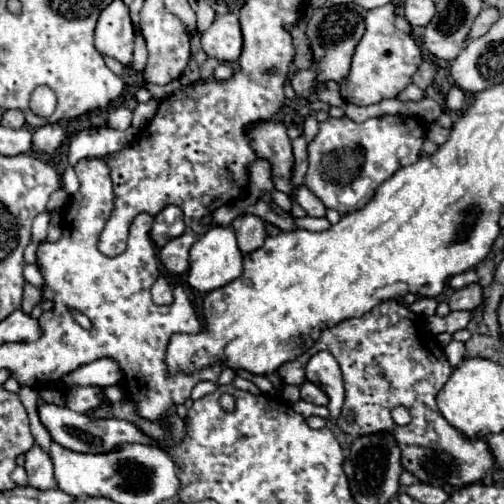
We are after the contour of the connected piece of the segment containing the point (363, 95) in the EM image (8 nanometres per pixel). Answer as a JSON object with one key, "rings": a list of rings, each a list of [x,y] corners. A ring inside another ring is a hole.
{"rings":[[[384,4],[380,8],[368,10],[366,16],[366,32],[356,46],[354,58],[352,58],[352,68],[350,74],[344,80],[342,88],[342,98],[350,104],[356,106],[370,106],[378,104],[384,98],[396,98],[398,92],[402,92],[408,84],[412,74],[416,72],[418,64],[422,62],[420,48],[416,42],[400,32],[394,24],[396,18],[396,6],[394,4]]]}

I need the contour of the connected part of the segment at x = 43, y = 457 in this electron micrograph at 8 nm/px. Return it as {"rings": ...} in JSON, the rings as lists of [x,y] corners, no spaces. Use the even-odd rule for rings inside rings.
{"rings":[[[32,446],[26,452],[26,464],[24,464],[28,478],[30,478],[30,486],[38,488],[38,490],[48,490],[48,488],[56,488],[56,480],[54,480],[54,468],[52,468],[52,460],[48,456],[48,452],[44,452],[40,446]]]}

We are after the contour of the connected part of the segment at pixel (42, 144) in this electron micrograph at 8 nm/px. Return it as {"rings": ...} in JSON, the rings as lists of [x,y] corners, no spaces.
{"rings":[[[60,122],[36,128],[34,130],[34,150],[52,154],[56,148],[62,146],[62,142],[66,140],[66,134],[68,134],[68,128],[66,124],[60,124]]]}

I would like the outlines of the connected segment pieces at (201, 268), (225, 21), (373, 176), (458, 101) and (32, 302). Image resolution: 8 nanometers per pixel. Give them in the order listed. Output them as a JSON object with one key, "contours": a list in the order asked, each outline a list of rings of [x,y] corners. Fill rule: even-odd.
{"contours":[[[[210,226],[206,234],[198,238],[198,242],[190,250],[190,272],[188,272],[188,282],[194,290],[200,292],[210,292],[216,290],[232,280],[236,280],[242,274],[242,250],[238,248],[236,242],[236,232],[232,226]]],[[[238,14],[216,16],[214,24],[202,34],[202,46],[208,56],[222,62],[236,62],[242,54],[242,32]]],[[[342,116],[342,118],[328,118],[326,122],[320,122],[318,128],[320,128],[318,136],[308,144],[308,172],[306,172],[304,186],[316,198],[320,198],[326,208],[334,208],[334,210],[340,210],[340,202],[338,202],[338,196],[336,196],[340,186],[350,184],[358,176],[366,176],[366,178],[372,180],[370,192],[374,192],[398,168],[418,162],[418,158],[422,154],[422,144],[424,144],[424,138],[426,138],[424,124],[416,118],[404,118],[404,116],[380,116],[380,118],[370,118],[366,122],[360,122],[360,124]],[[354,152],[360,152],[360,158],[354,158],[354,160],[360,160],[360,162],[352,162]]],[[[452,86],[452,88],[448,90],[446,104],[448,104],[450,110],[462,110],[464,104],[466,104],[466,96],[464,96],[464,92],[462,92],[458,86]]],[[[26,286],[26,290],[24,290],[24,302],[22,302],[22,310],[24,312],[32,312],[32,308],[40,302],[40,298],[42,298],[42,290],[40,288],[36,288],[36,286]]]]}

